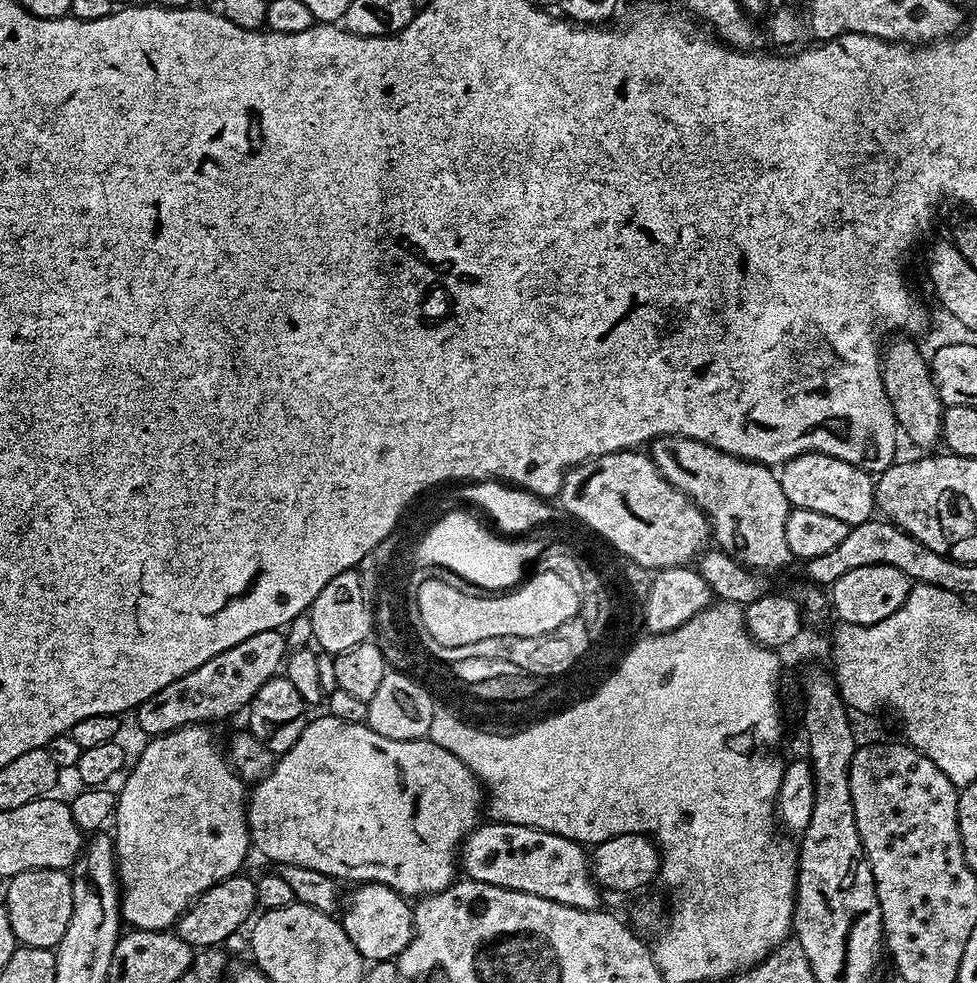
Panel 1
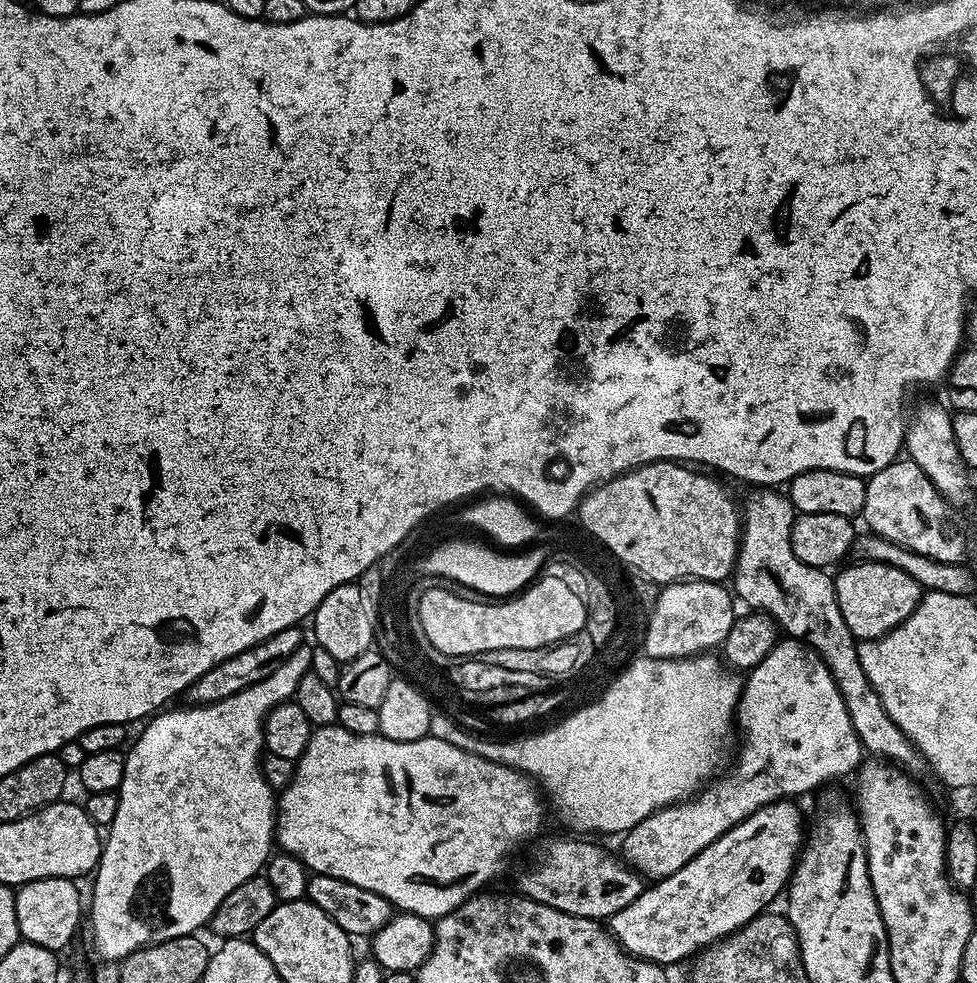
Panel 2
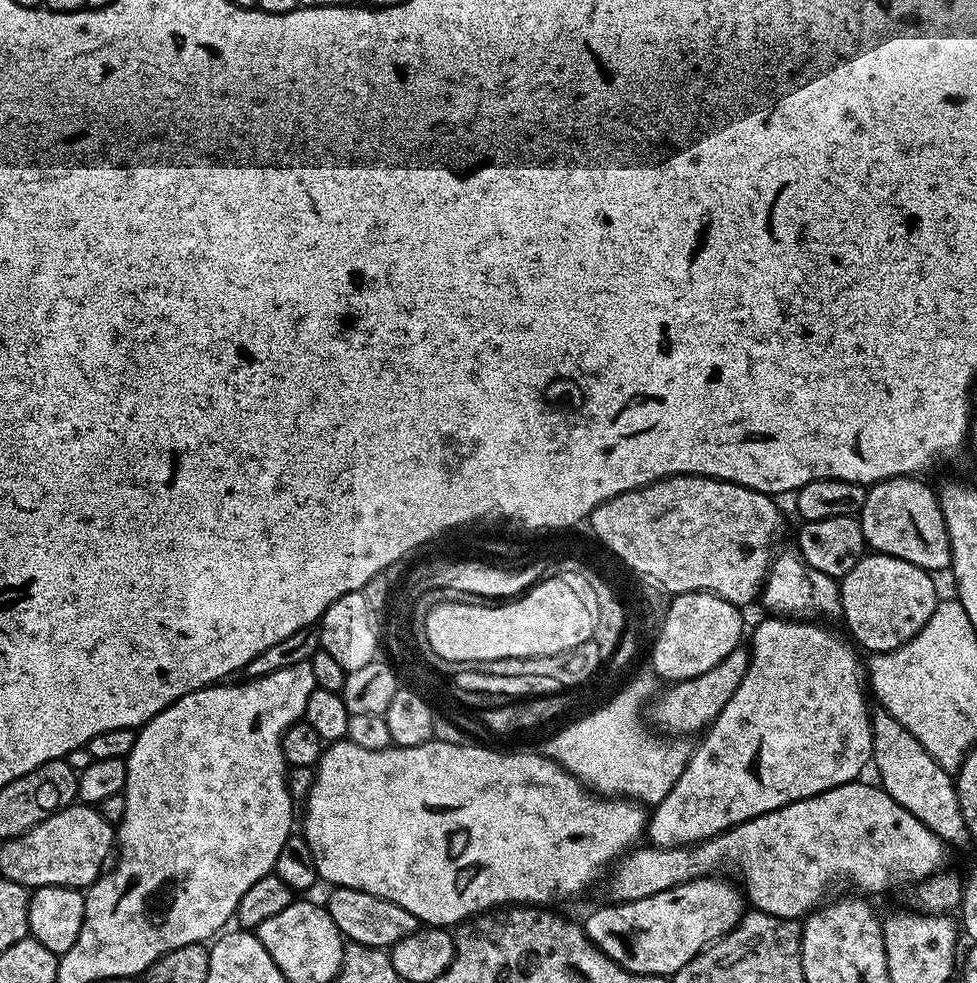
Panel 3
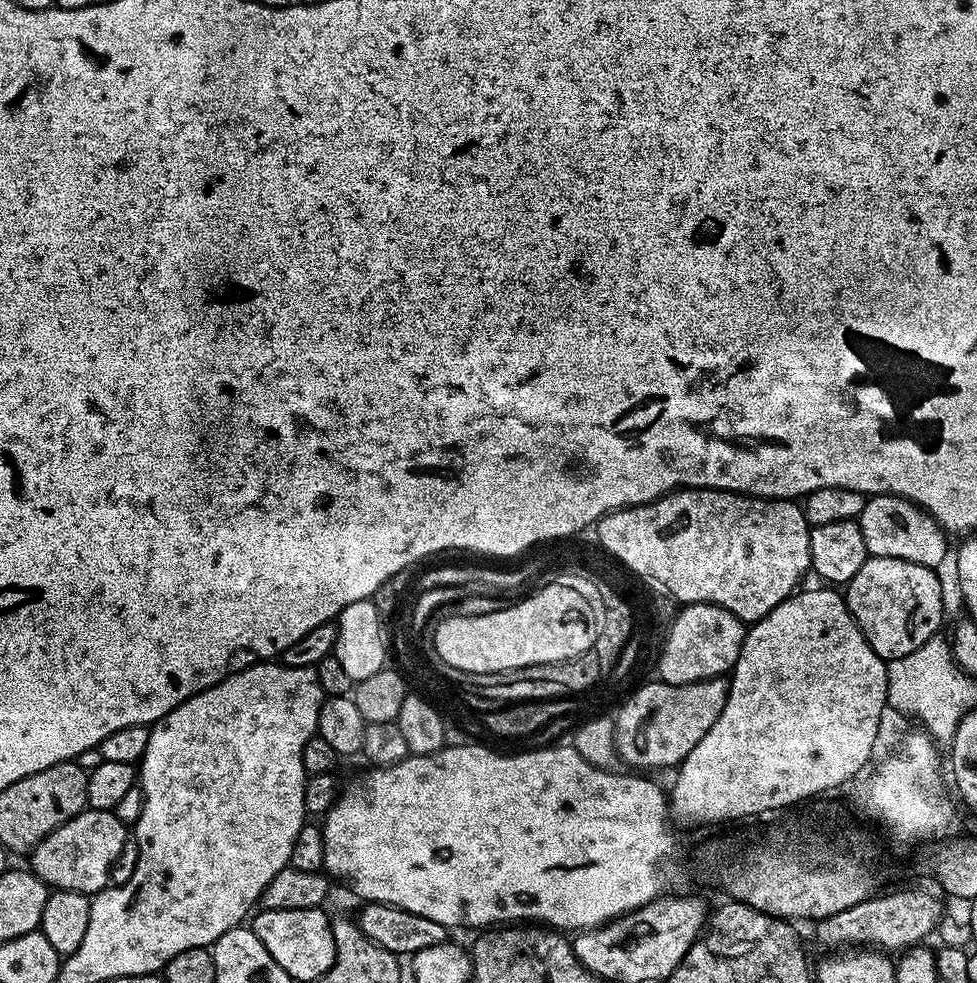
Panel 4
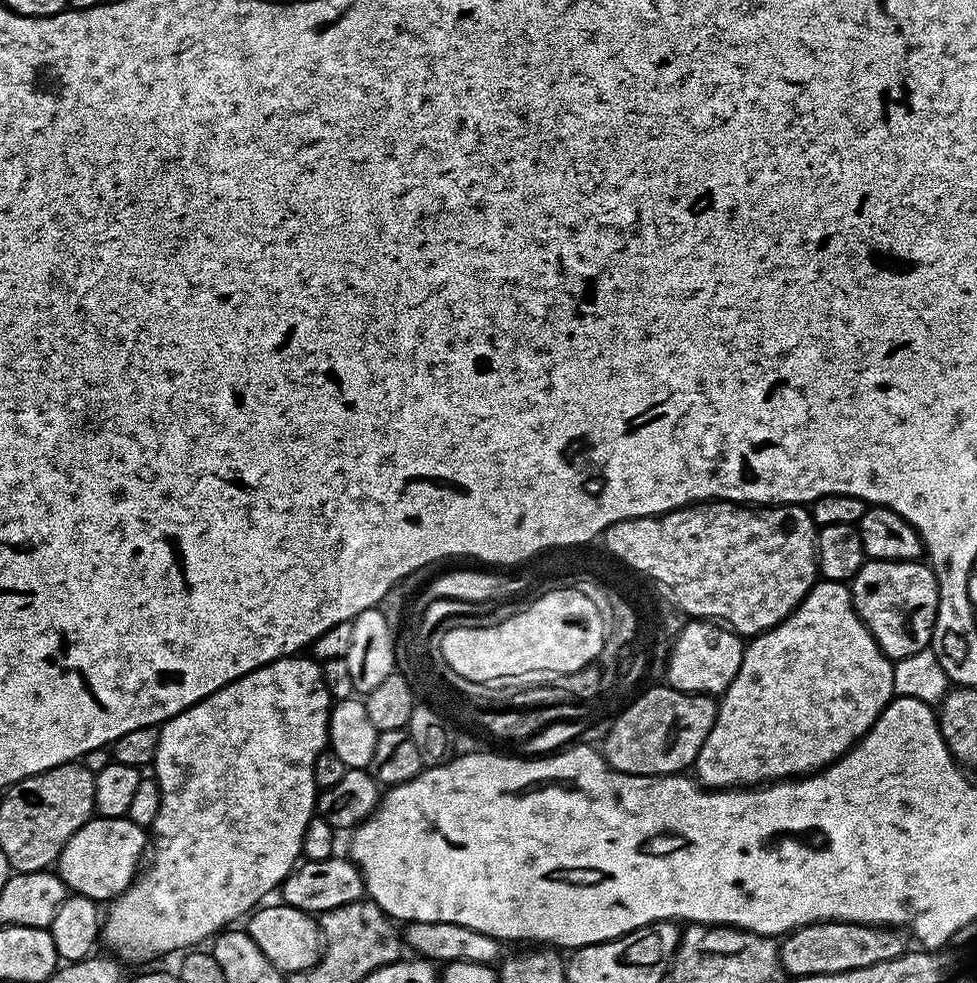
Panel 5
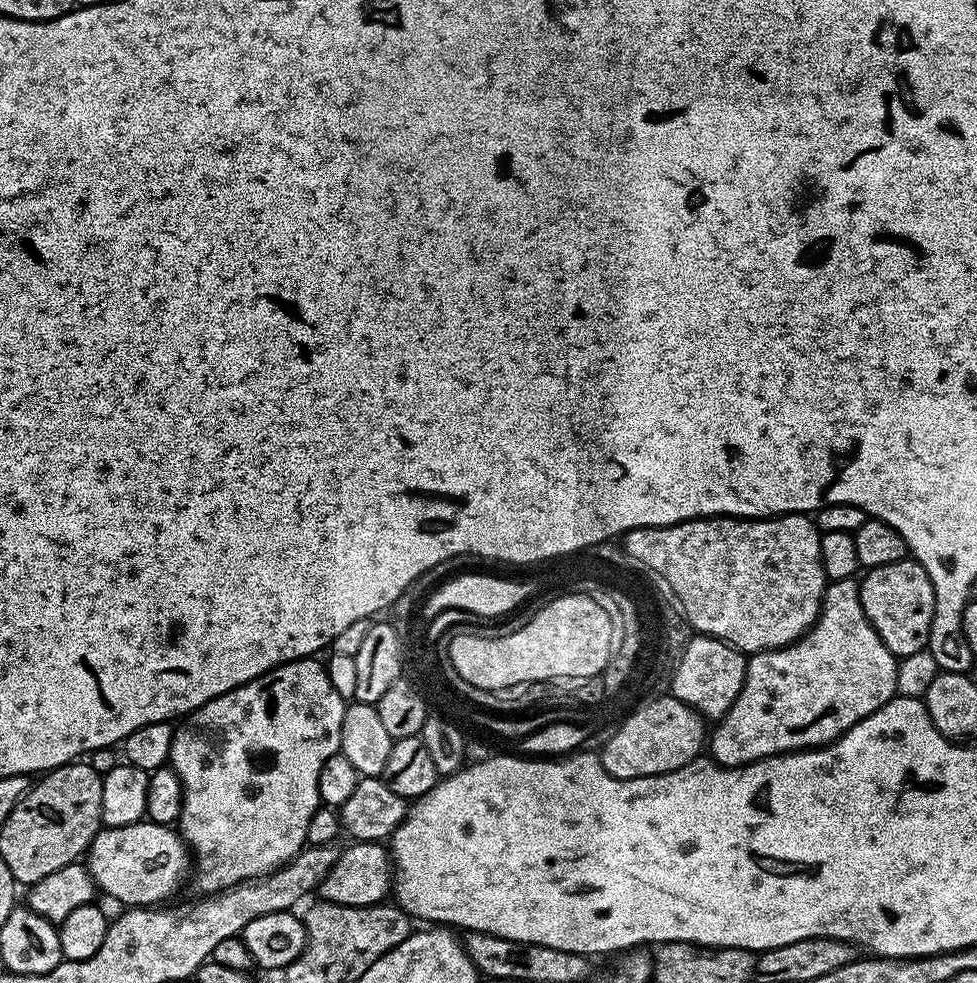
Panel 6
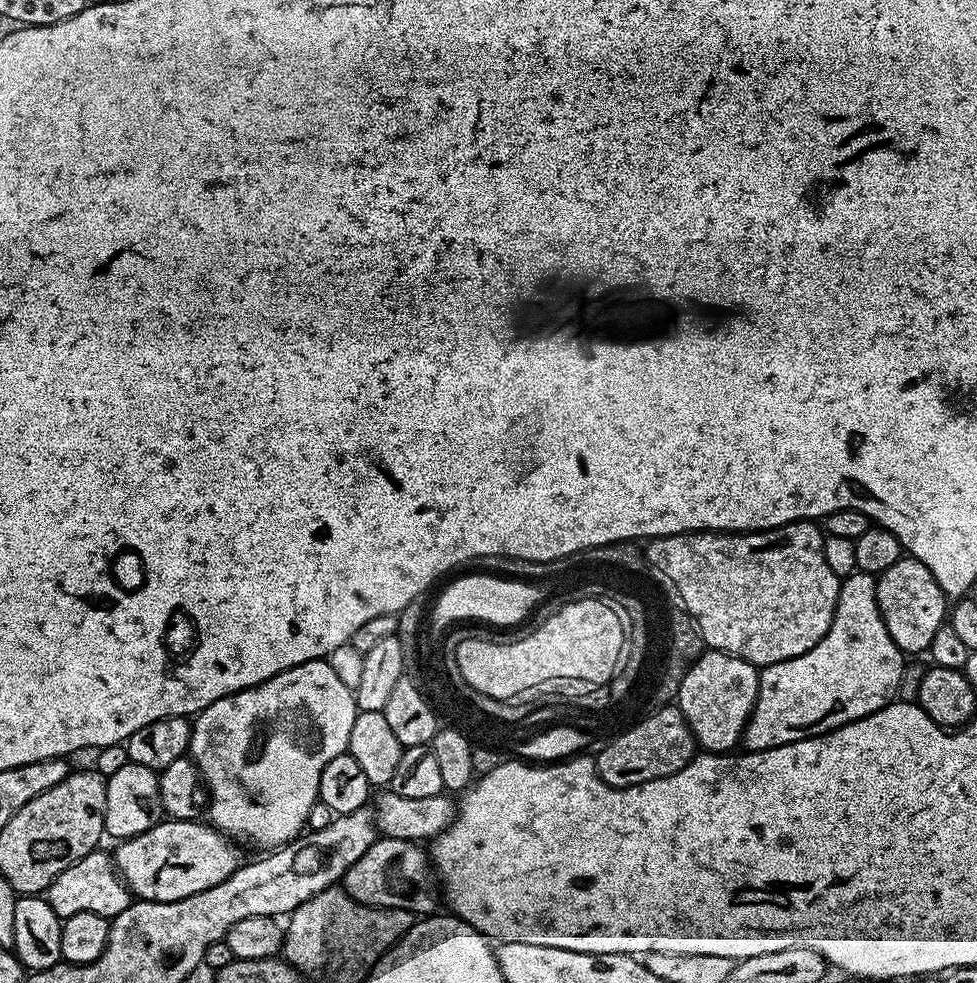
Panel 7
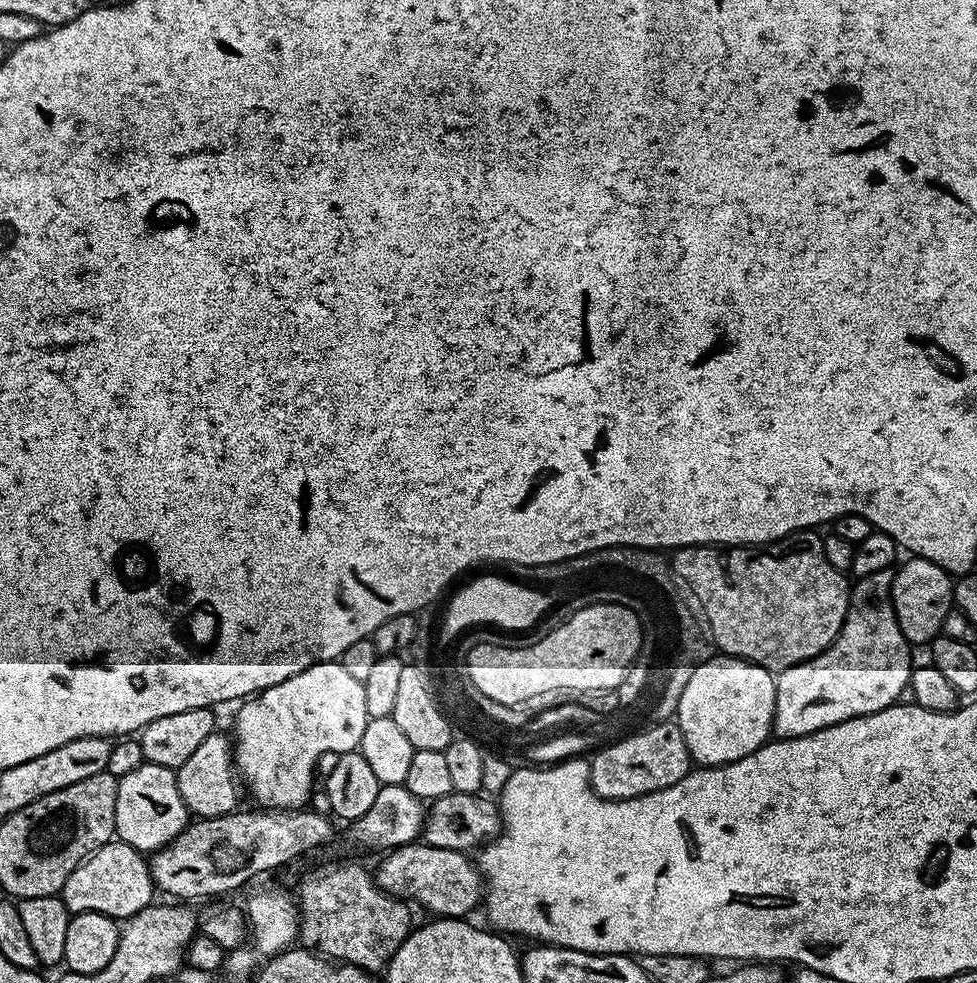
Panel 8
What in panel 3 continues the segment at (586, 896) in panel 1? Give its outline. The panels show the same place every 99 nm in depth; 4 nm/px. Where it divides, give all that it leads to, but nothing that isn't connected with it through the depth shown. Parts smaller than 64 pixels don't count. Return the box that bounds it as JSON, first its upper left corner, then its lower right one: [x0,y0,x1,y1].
[608,783,945,920]

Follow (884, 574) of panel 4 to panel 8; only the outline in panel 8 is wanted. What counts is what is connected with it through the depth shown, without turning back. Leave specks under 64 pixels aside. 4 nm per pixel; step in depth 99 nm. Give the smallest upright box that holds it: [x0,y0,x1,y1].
[892,556,954,645]

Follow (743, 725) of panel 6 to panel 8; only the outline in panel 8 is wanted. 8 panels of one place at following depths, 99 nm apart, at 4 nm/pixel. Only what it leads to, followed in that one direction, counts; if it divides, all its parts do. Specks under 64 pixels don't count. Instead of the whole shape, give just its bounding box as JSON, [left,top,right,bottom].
[773,568,913,739]

